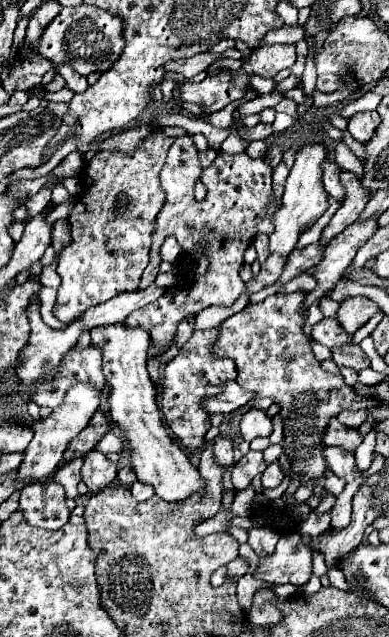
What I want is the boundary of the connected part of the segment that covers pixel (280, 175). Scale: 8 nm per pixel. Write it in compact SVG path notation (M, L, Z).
M281 160L281 164L279 164L279 166L275 168L275 172L273 172L273 196L281 196L287 174L289 174L289 168L287 168L285 162Z

